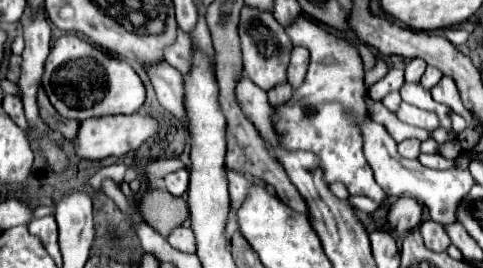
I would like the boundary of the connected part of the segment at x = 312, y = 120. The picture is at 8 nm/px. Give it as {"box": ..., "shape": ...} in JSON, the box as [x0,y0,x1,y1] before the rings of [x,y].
{"box":[273,18,385,204],"shape":[[[297,18],[287,28],[293,44],[301,44],[310,52],[309,70],[301,88],[293,98],[275,110],[273,124],[279,140],[289,150],[311,150],[319,156],[327,184],[343,182],[351,196],[369,196],[377,204],[385,200],[383,188],[373,180],[373,170],[363,156],[363,136],[355,118],[367,118],[367,88],[363,82],[363,60],[359,52],[343,38],[325,32],[319,24]]]}

